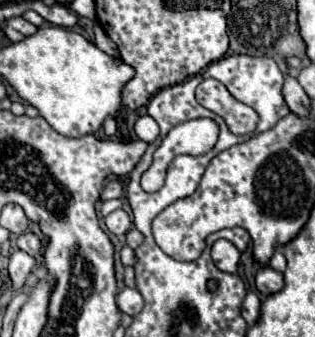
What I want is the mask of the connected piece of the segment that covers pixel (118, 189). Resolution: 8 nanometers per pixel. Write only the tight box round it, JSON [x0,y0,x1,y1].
[99,178,123,202]

